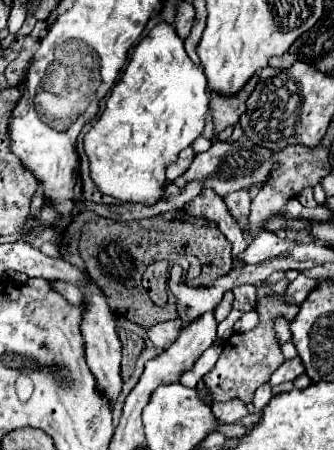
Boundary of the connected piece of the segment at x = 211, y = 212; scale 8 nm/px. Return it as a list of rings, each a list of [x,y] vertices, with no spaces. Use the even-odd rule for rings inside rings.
[[[203,190],[199,198],[193,198],[191,202],[187,202],[185,212],[189,216],[201,216],[201,218],[215,222],[217,228],[225,234],[225,238],[229,238],[229,242],[233,246],[233,256],[241,254],[243,248],[247,246],[243,232],[233,224],[233,218],[231,218],[223,198],[217,196],[213,190]]]

